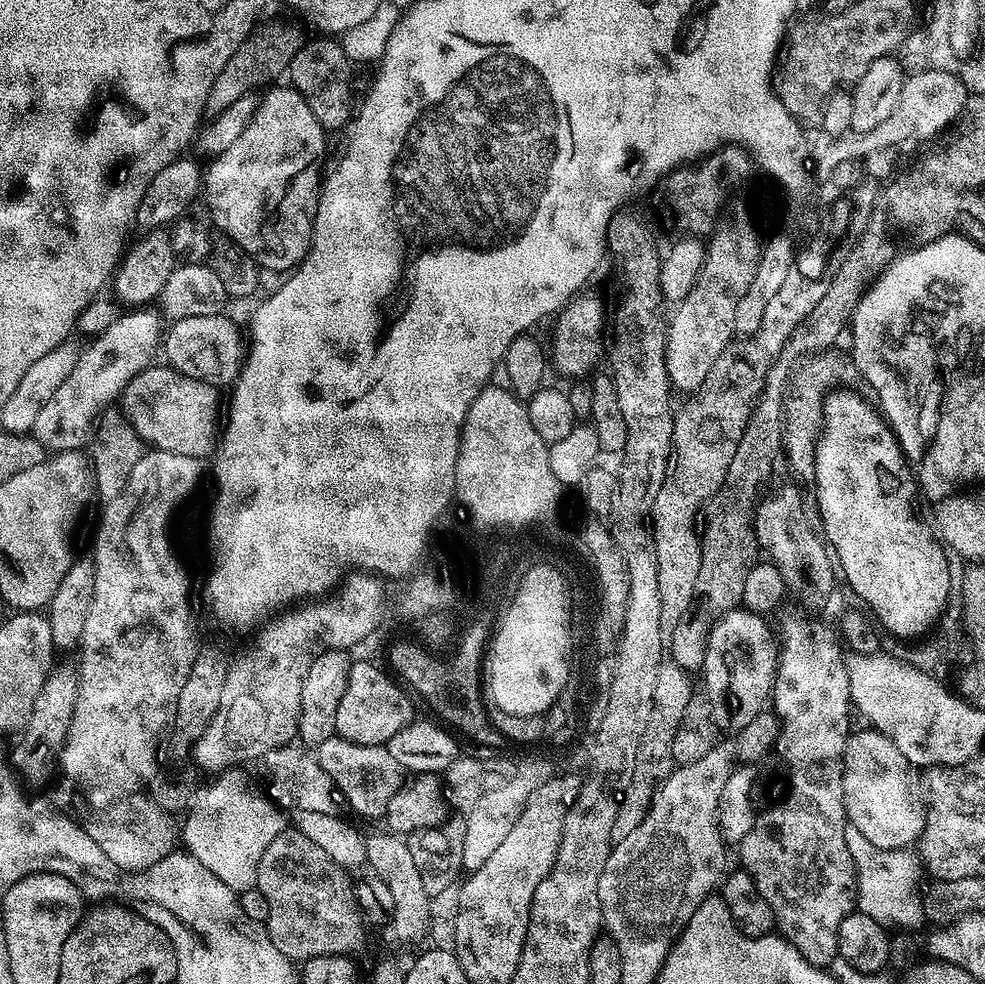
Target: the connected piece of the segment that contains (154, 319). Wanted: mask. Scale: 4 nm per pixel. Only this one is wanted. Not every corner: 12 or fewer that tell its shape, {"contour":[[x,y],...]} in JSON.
{"contour":[[128,310],[34,418],[53,453],[83,449],[102,413],[153,367],[162,320]]}

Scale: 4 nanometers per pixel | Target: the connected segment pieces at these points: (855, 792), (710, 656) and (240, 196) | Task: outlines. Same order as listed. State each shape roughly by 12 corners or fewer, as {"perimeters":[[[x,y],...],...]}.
{"perimeters":[[[853,731],[844,815],[874,848],[921,825],[912,772],[890,738]],[[763,615],[712,627],[702,677],[728,734],[757,722],[776,681]],[[269,87],[202,176],[223,235],[287,273],[312,247],[326,129]]]}

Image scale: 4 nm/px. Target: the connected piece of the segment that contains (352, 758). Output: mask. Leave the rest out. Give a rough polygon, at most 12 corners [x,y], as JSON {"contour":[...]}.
{"contour":[[334,735],[314,755],[343,803],[383,818],[406,783],[387,746]]}

